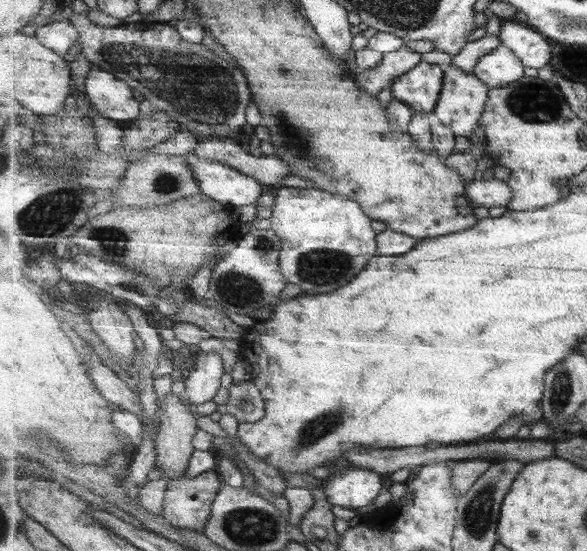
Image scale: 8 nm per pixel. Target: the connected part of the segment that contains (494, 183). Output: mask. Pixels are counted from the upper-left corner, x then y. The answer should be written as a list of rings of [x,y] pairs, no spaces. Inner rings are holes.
[[[488,176],[468,184],[465,187],[465,192],[467,198],[470,198],[477,207],[503,206],[507,208],[513,198],[513,189],[508,182],[501,182],[501,180],[492,179]]]

